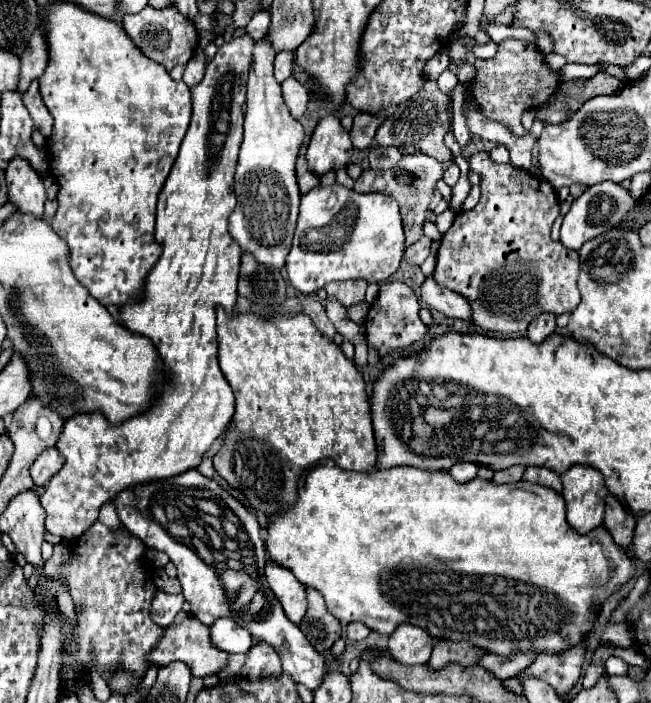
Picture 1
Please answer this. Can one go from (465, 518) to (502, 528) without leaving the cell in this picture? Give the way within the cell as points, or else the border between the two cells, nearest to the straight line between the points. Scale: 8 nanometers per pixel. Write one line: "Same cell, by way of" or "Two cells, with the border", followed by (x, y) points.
Same cell, by way of (485, 512)

